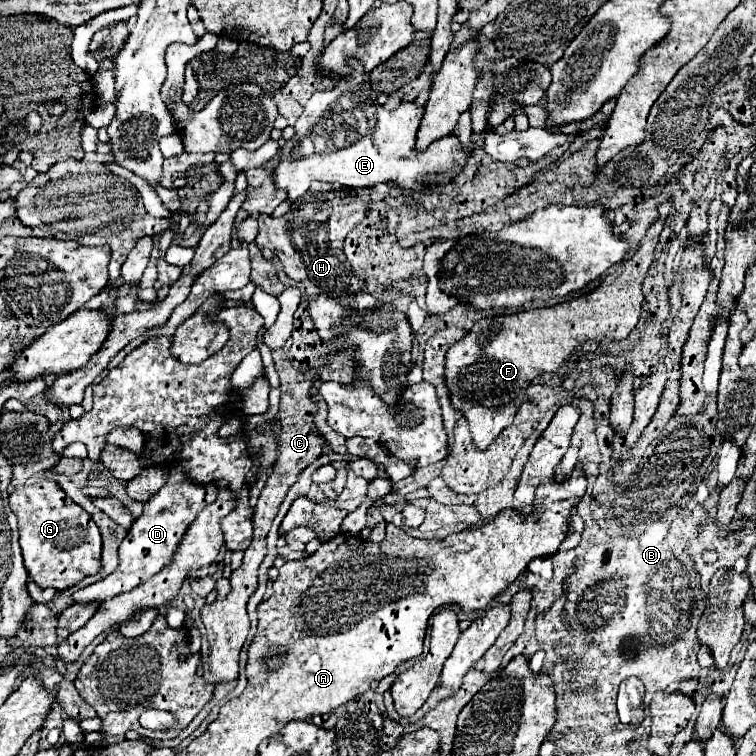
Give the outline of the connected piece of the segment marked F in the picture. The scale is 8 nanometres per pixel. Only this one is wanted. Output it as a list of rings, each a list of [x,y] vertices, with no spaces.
[[[671,199],[657,207],[659,217],[647,229],[635,255],[623,261],[619,269],[607,275],[593,291],[555,307],[479,319],[473,329],[449,349],[445,375],[451,391],[451,403],[455,409],[463,411],[465,419],[469,421],[473,441],[479,449],[485,449],[513,421],[525,397],[525,389],[537,375],[557,371],[579,343],[589,339],[621,341],[631,333],[639,321],[641,305],[645,301],[641,285],[653,263],[657,237],[671,207]]]

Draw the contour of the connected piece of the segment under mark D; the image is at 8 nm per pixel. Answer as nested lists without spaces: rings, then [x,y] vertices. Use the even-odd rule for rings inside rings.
[[[173,467],[169,471],[169,479],[163,485],[163,489],[159,493],[155,493],[155,497],[151,501],[145,503],[143,513],[135,519],[135,523],[129,529],[129,535],[123,539],[123,543],[119,547],[119,559],[121,559],[119,567],[109,577],[73,593],[75,601],[77,603],[105,601],[105,599],[125,593],[125,591],[137,587],[139,583],[143,583],[145,579],[153,577],[157,571],[161,571],[165,565],[169,565],[169,561],[173,561],[173,553],[177,553],[177,545],[181,545],[181,537],[185,537],[185,529],[189,529],[189,525],[195,521],[197,513],[205,505],[213,503],[215,497],[217,497],[217,485],[213,485],[213,483],[191,485],[181,477],[177,467]]]

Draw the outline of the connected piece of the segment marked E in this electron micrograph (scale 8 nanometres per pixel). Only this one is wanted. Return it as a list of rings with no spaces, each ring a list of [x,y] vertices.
[[[347,57],[345,63],[353,69],[353,73],[337,79],[337,83],[325,91],[313,93],[295,125],[295,139],[287,141],[281,151],[281,163],[275,169],[275,185],[285,189],[289,199],[297,201],[311,189],[315,181],[349,189],[391,183],[413,191],[423,191],[433,185],[447,185],[447,181],[453,181],[457,173],[461,173],[475,145],[483,145],[483,133],[493,129],[493,125],[489,125],[493,103],[475,101],[471,105],[473,137],[467,145],[459,143],[459,139],[451,135],[431,143],[425,151],[417,151],[415,139],[425,105],[405,103],[405,107],[395,111],[383,109],[383,105],[377,101],[381,93],[371,89],[361,61]]]

